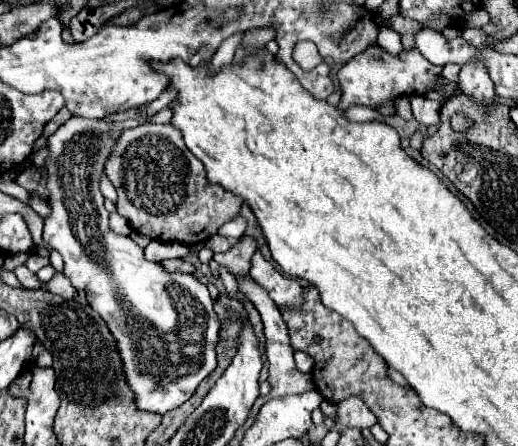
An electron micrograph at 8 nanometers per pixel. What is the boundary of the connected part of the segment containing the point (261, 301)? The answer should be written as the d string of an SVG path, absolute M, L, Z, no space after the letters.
M235 277L237 279L237 285L241 289L241 293L255 305L255 309L259 311L261 315L261 321L263 321L263 333L265 333L265 355L267 355L267 363L269 363L268 378L267 381L271 384L271 391L267 396L260 396L257 399L257 403L253 405L251 409L251 415L247 419L247 423L253 423L253 419L257 419L257 411L259 407L274 397L283 397L283 395L299 395L299 393L305 393L305 391L311 391L313 389L313 381L311 381L311 375L305 375L301 371L295 369L295 363L293 363L293 349L289 345L289 333L287 333L287 325L283 323L281 319L281 313L279 313L279 307L273 303L273 299L269 297L269 293L265 289L261 289L251 277Z

